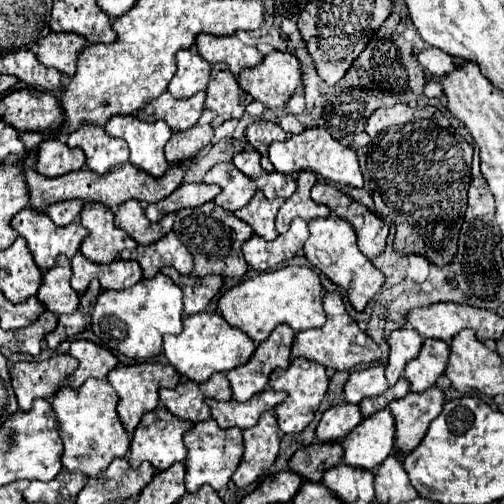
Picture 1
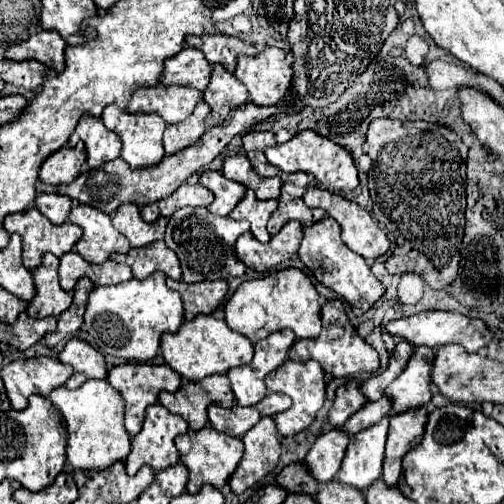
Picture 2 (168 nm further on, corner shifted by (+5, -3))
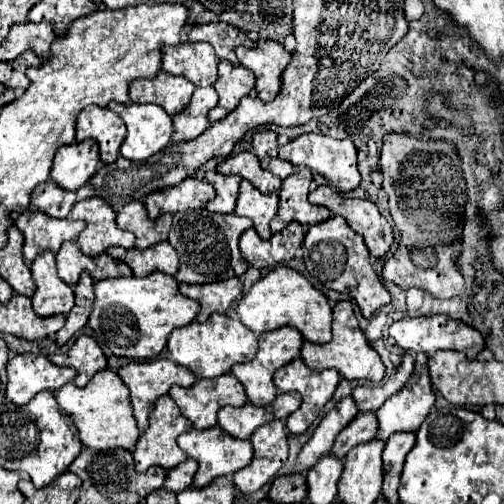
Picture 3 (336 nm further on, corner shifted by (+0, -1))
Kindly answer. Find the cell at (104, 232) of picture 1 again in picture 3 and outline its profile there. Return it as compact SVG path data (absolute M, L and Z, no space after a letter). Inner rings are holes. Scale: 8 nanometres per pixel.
M90 197L78 201L72 209L72 219L82 219L86 229L78 237L78 245L86 255L100 255L112 245L122 245L126 249L134 247L135 236L130 231L122 231L116 225L116 213L100 197Z

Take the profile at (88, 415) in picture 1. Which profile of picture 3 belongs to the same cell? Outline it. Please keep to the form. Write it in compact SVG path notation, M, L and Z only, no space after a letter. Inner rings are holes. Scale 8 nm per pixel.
M112 369L98 371L88 381L86 387L76 387L74 383L68 383L62 389L58 389L56 401L58 401L60 409L64 413L68 413L70 419L74 421L84 447L94 449L94 451L106 451L106 449L118 449L118 447L128 449L128 451L134 449L134 445L140 437L140 431L138 431L134 415L132 415L128 387L116 375L116 371L112 371Z

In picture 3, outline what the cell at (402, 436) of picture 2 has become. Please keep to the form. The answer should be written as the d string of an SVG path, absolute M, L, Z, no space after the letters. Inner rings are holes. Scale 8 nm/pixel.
M412 431L394 433L386 441L386 449L382 453L382 459L384 459L382 493L384 493L386 501L390 501L390 503L398 503L398 485L400 485L402 465L404 465L408 451L414 447L414 443L416 443L416 433L412 433Z

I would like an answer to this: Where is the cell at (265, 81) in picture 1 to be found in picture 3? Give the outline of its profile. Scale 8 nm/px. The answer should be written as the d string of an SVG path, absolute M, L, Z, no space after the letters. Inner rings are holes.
M266 41L256 49L236 49L236 57L242 67L256 75L256 93L262 101L274 101L282 89L282 73L288 67L292 55L276 41Z

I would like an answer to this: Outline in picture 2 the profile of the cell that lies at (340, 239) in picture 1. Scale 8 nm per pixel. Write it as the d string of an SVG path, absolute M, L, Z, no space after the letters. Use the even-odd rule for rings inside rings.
M321 219L313 223L311 227L303 227L303 241L299 247L299 259L305 263L305 267L315 275L319 283L323 283L327 289L341 295L349 305L363 307L367 311L373 307L373 303L385 293L385 287L381 281L375 279L371 269L367 267L365 259L357 253L353 253L343 241L341 241L341 227L335 219Z

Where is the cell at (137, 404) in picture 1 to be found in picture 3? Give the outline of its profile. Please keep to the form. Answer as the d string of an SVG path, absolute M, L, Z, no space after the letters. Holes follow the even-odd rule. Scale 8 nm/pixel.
M168 359L128 363L118 369L118 375L130 389L130 401L140 431L148 429L148 413L158 397L166 395L172 385L190 387L196 381L190 369Z

